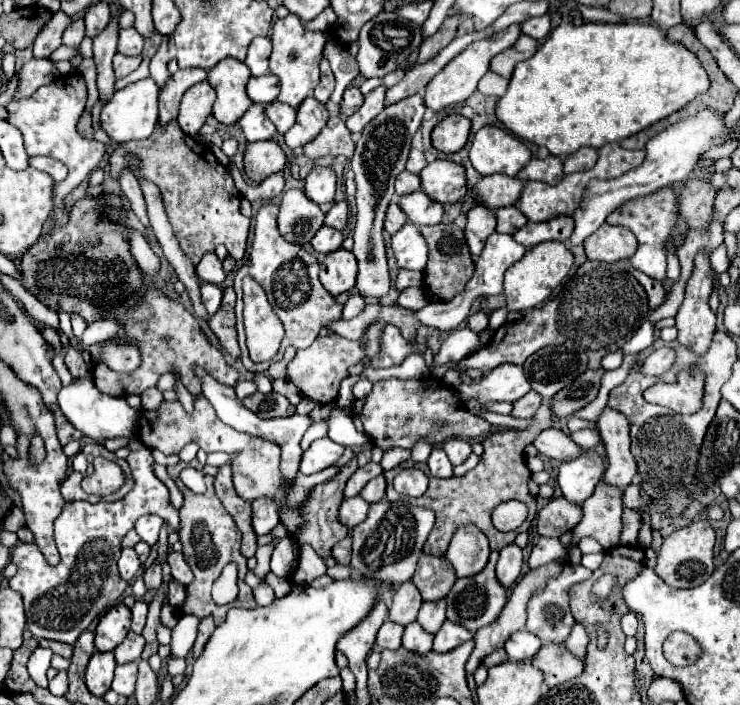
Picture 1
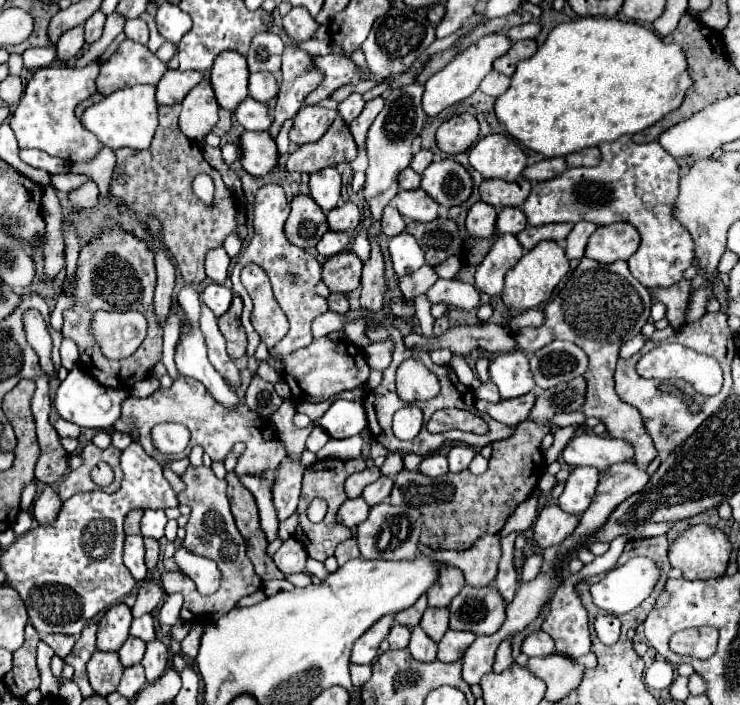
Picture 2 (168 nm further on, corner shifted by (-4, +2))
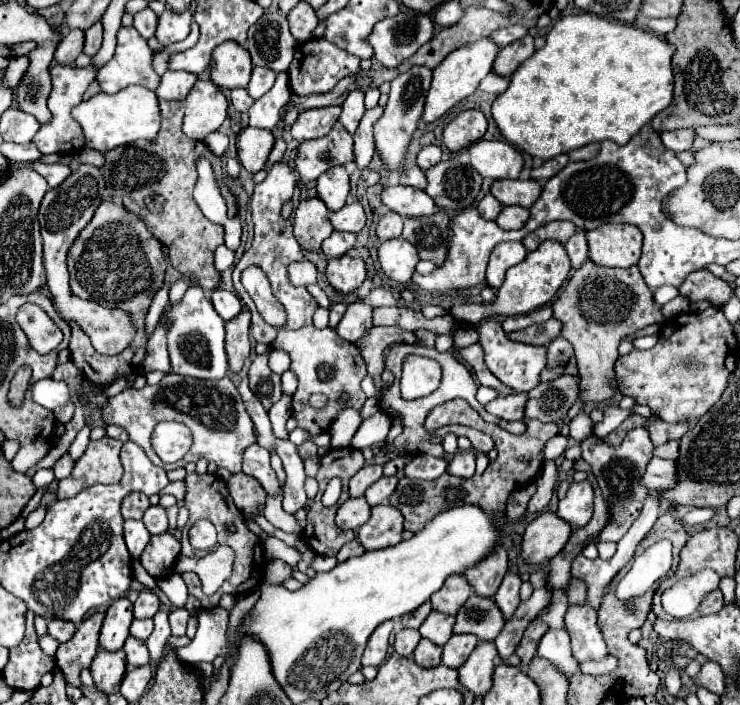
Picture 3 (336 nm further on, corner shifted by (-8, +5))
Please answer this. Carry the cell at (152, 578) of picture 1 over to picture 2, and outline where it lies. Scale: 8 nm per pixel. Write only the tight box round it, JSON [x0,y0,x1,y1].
[133,577,161,617]

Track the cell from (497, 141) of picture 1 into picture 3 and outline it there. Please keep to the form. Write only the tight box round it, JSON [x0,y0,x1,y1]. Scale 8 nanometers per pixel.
[469,140,523,178]

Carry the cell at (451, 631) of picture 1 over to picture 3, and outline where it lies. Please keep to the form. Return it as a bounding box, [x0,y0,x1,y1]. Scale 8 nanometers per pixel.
[443,634,477,668]

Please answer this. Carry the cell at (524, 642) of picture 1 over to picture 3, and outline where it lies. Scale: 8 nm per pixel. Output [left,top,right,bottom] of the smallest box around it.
[537,630,579,678]

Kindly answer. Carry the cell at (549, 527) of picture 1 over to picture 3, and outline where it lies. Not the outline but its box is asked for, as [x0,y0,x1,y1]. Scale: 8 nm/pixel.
[521,512,571,566]

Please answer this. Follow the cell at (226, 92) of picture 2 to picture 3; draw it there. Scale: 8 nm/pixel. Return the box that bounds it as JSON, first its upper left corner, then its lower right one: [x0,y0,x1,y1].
[209,40,251,88]

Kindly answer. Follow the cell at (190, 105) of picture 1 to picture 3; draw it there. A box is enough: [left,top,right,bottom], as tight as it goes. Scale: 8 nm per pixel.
[183,80,229,140]

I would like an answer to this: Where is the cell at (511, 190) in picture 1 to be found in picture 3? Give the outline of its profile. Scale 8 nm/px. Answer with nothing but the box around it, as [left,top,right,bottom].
[491,180,541,208]

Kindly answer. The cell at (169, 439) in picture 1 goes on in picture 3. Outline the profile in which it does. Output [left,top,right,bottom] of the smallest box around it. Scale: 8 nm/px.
[101,372,255,474]

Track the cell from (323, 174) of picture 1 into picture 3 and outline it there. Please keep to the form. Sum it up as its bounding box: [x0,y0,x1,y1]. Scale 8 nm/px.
[317,166,349,210]

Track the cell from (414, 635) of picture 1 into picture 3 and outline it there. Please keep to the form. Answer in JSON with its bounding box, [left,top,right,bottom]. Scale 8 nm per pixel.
[413,638,441,668]

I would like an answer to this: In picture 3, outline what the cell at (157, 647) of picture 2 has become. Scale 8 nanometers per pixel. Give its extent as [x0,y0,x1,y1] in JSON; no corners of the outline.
[147,612,171,662]

